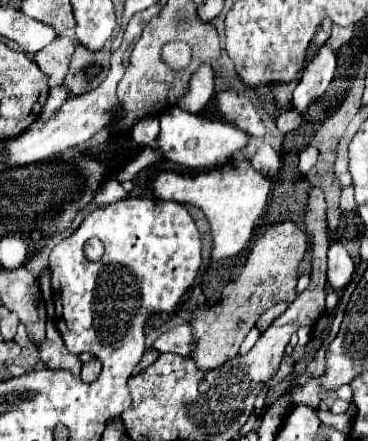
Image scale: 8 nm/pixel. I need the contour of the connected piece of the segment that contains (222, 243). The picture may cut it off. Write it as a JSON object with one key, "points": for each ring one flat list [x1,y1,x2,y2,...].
{"points":[[231,160,227,166,223,164,219,168,211,168,203,172,165,170,165,172,159,172,153,180,153,192,157,198,193,204,203,210,211,226,211,236,213,236,211,258,213,260,231,258,247,246,257,220,263,218,267,210,269,190,271,190,269,178,255,172,247,160]]}

